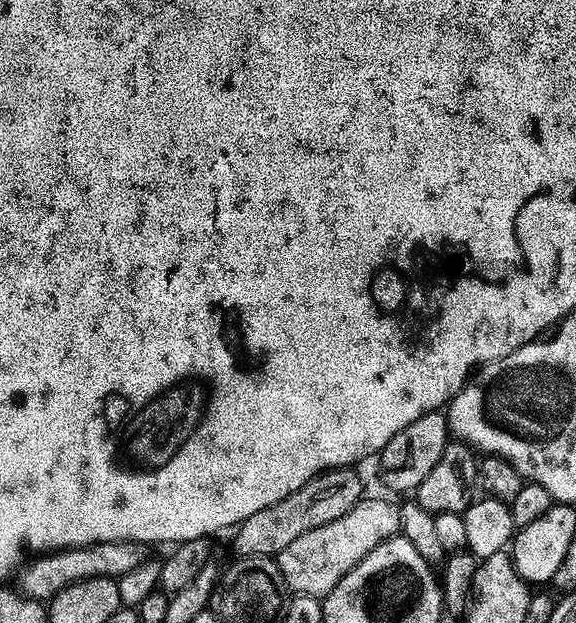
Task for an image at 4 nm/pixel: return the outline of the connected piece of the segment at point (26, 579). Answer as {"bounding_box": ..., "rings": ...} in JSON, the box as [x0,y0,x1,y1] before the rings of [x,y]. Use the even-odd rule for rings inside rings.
{"bounding_box":[20,541,150,601],"rings":[[[107,541],[106,543],[93,543],[90,547],[66,547],[63,551],[50,551],[34,558],[37,560],[33,564],[30,562],[20,572],[20,575],[22,574],[20,586],[32,589],[31,593],[34,598],[48,601],[54,599],[68,583],[78,583],[91,577],[124,580],[124,575],[129,575],[136,567],[144,565],[149,551],[150,548],[146,544],[135,541]]]}

